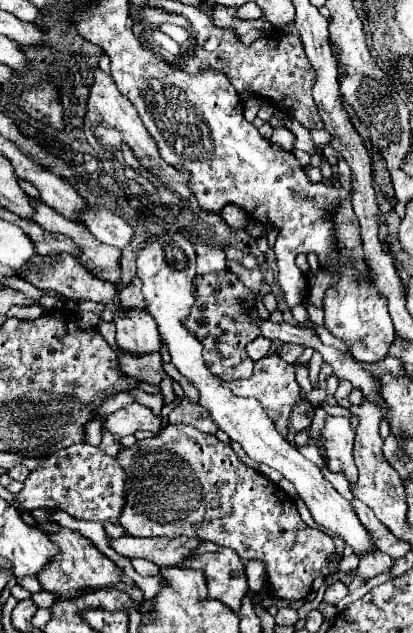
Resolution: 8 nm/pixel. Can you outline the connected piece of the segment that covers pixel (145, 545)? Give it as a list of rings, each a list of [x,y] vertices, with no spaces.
[[[121,536],[117,540],[111,540],[111,546],[117,554],[125,558],[145,558],[155,562],[157,566],[177,566],[183,562],[183,558],[189,558],[195,548],[201,546],[201,540],[193,538],[137,538],[137,536]]]

